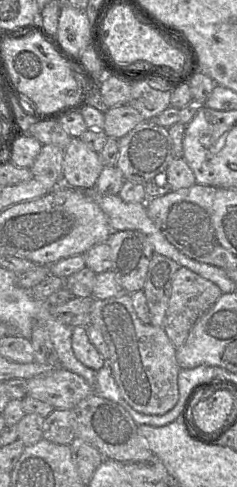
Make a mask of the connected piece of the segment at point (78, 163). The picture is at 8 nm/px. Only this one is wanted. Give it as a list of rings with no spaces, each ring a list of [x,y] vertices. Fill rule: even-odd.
[[[72,137],[64,150],[62,183],[76,189],[93,188],[103,167],[98,152],[80,138]]]

